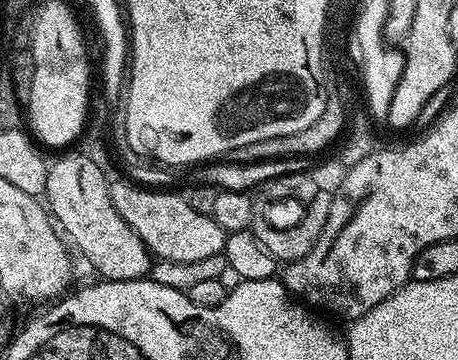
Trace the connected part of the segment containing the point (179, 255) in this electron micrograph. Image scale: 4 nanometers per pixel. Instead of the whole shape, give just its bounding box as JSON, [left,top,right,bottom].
[110,180,227,262]

